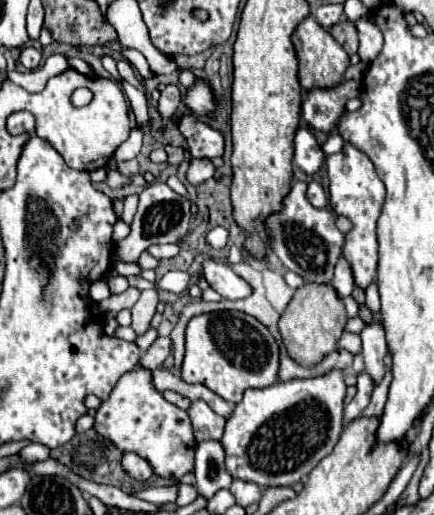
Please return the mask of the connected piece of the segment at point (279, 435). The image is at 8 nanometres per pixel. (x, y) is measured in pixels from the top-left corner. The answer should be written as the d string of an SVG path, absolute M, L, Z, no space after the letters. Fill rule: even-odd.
M333 368L329 370L327 374L323 376L317 376L317 378L295 378L295 380L287 380L287 382L279 382L279 384L273 384L273 386L267 386L267 388L251 388L243 394L243 400L235 406L233 410L233 416L227 420L227 426L225 426L225 434L221 438L221 444L225 448L225 466L229 470L229 474L233 478L241 478L241 480L251 480L251 482L257 482L261 488L269 488L269 486L291 486L295 482L299 482L301 478L305 478L315 466L319 460L323 460L331 450L333 446L337 444L339 436L341 436L341 430L343 430L343 398L345 398L345 382L343 382L343 370L339 368Z

